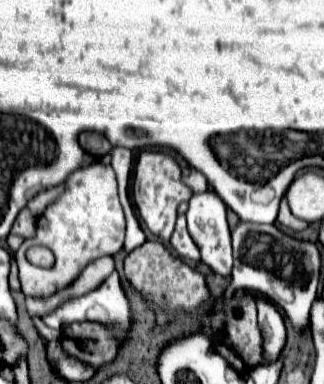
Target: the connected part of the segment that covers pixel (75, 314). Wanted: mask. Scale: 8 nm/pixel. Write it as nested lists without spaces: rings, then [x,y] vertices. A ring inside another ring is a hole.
[[[113,271],[97,289],[93,289],[93,291],[81,295],[81,297],[73,297],[69,301],[61,303],[51,313],[45,313],[45,317],[41,317],[41,321],[51,329],[61,329],[63,325],[69,325],[69,323],[75,323],[75,321],[99,321],[99,323],[111,325],[117,331],[117,335],[123,339],[129,333],[129,327],[131,327],[131,307],[129,307],[125,293],[123,293],[119,275],[117,275],[117,271]]]

